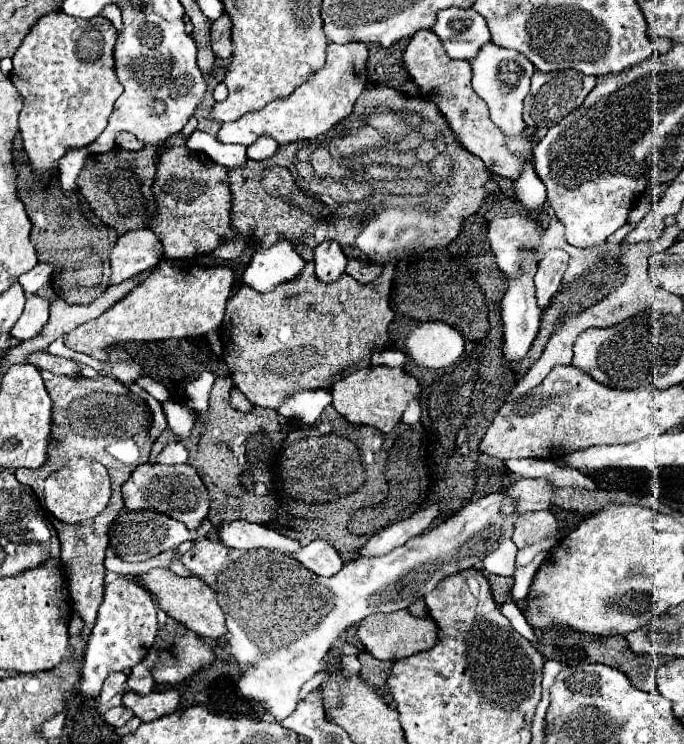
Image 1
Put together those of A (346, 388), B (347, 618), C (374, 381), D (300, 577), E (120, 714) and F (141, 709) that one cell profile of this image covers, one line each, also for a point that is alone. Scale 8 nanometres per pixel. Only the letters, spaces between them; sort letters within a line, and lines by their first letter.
A C
B D
E
F

